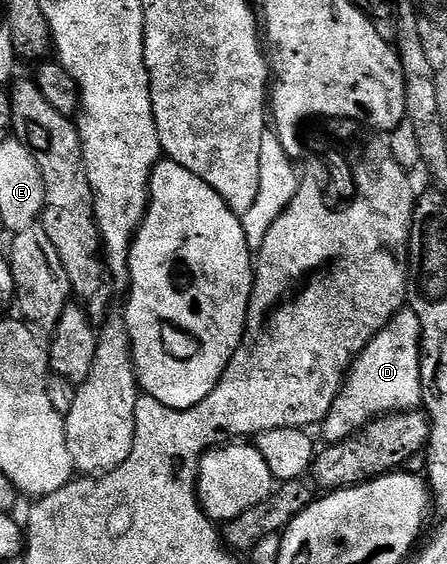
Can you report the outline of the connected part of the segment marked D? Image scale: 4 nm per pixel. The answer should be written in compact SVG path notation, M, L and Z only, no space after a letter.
M409 309L399 311L371 339L369 345L355 358L338 400L320 424L320 430L330 438L331 444L341 443L380 415L389 415L392 411L412 411L423 406L420 347L418 351L421 339L424 339L424 324L419 312Z

